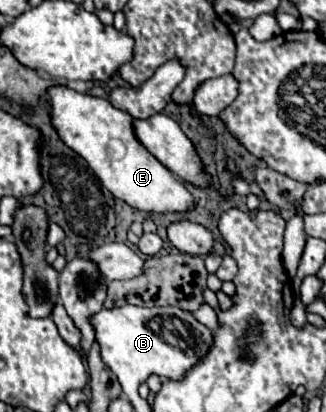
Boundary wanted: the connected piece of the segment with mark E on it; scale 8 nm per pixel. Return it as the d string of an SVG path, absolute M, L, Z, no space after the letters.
M67 85L49 87L47 97L51 105L49 117L61 141L87 161L101 185L107 187L115 197L123 199L135 209L155 213L187 211L195 207L195 201L185 185L177 181L165 165L151 157L143 145L139 145L133 133L133 117L129 113L115 109L103 97L79 93Z

